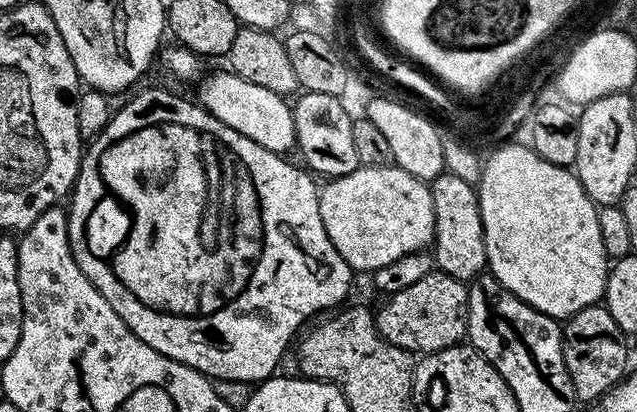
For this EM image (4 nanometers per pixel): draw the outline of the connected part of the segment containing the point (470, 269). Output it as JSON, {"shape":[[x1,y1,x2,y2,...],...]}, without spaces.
{"shape":[[443,172,437,174,428,185,434,209,432,253,435,267,443,274,469,283,487,269,484,224,480,216,480,204,475,183,460,180,460,176]]}

